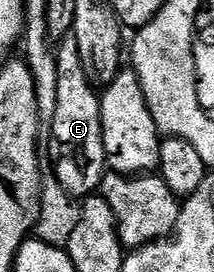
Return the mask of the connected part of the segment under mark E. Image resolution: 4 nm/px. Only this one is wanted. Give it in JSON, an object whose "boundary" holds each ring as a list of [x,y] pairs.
{"boundary":[[[68,38],[58,45],[57,59],[57,106],[49,131],[52,140],[51,160],[55,163],[54,183],[72,198],[86,198],[100,191],[103,177],[109,168],[99,113],[101,96],[93,87],[91,77],[85,74],[79,45],[74,39]]]}

